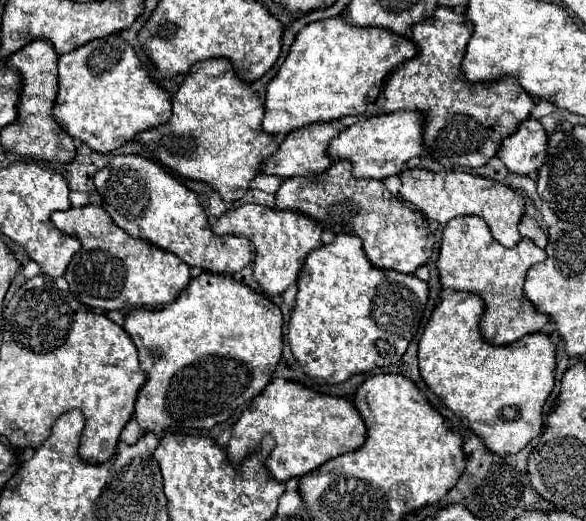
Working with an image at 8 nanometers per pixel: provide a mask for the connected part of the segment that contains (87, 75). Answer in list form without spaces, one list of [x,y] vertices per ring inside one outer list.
[[[120,35],[88,41],[86,45],[60,55],[58,99],[54,117],[76,141],[110,153],[128,143],[136,133],[158,127],[172,117],[170,93],[144,71],[134,47]]]

